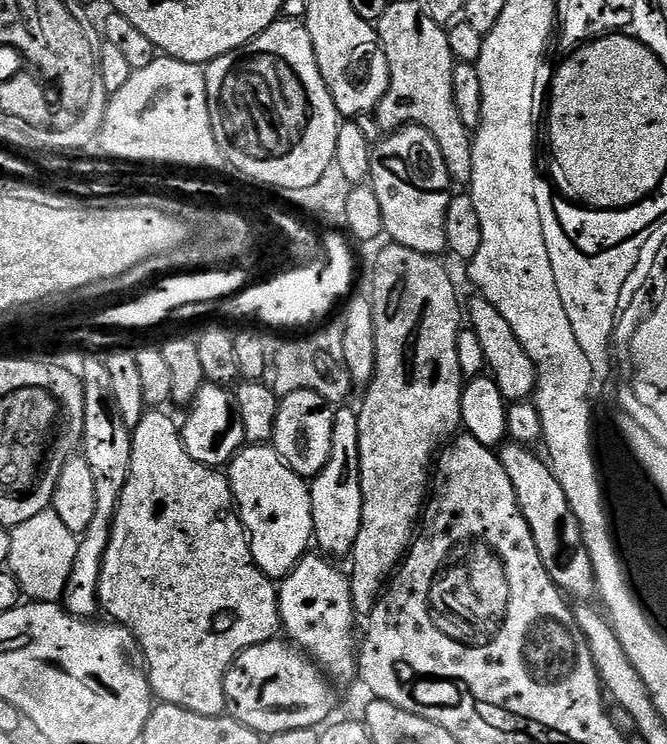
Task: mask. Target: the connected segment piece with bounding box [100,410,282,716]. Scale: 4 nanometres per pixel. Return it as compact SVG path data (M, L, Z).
M148 410L145 411L144 416L138 422L138 426L132 429L132 457L130 458L130 478L126 482L126 486L122 490L120 495L120 501L118 502L118 510L116 511L116 517L114 518L114 526L112 527L112 537L108 543L108 549L104 555L104 565L102 566L102 574L100 575L100 606L106 613L109 612L111 619L115 623L128 629L129 633L140 643L140 648L144 651L144 660L148 663L146 667L146 675L148 677L148 683L152 686L155 699L157 701L173 704L174 706L182 706L186 710L190 710L194 714L206 714L207 716L223 716L226 712L226 705L224 702L224 679L226 674L230 670L230 666L238 658L238 654L242 654L250 646L255 644L261 644L267 640L273 639L281 631L282 625L280 623L280 598L278 595L277 585L270 579L270 577L260 569L252 561L252 545L250 543L250 537L245 529L243 520L240 519L239 511L234 507L234 501L232 498L232 486L228 482L227 475L223 471L215 468L207 468L202 466L202 462L194 462L194 458L190 458L190 454L186 454L186 446L184 445L184 439L180 436L181 425L176 424L170 417L164 413L164 410Z

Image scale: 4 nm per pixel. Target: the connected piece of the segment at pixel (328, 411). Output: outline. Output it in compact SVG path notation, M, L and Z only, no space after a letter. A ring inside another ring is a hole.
M298 390L281 399L271 443L278 455L288 463L290 470L294 470L294 474L315 478L322 471L326 462L330 462L333 434L334 408L326 398L322 398L322 394Z

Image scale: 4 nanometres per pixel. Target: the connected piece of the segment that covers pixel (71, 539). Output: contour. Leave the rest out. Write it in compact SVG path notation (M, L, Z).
M54 511L34 514L30 522L20 523L16 528L11 529L12 541L10 542L10 558L8 568L16 581L20 583L23 595L36 602L56 602L63 597L64 587L70 578L70 572L74 570L74 560L78 554L80 540L77 533L71 532L66 527L66 522L58 518Z

